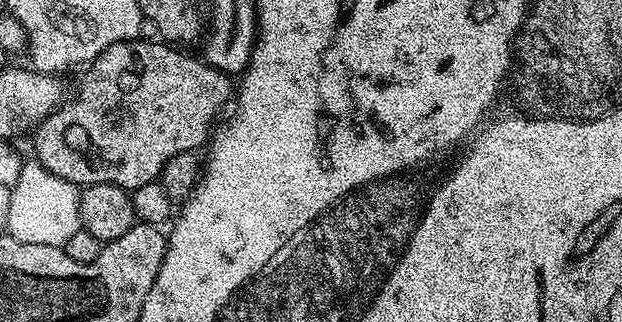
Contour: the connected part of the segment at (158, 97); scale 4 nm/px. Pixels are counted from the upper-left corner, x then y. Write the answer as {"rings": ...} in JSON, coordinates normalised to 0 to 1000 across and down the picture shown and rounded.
{"rings":[[[235,115],[195,127],[193,134],[177,140],[143,199],[138,217],[132,224],[135,233],[133,248],[127,258],[127,298],[122,307],[109,304],[101,329],[93,332],[79,363],[72,363],[72,376],[66,376],[53,410],[58,475],[55,484],[61,494],[61,503],[68,506],[69,519],[79,525],[92,550],[98,550],[105,562],[122,575],[185,568],[191,581],[199,581],[209,599],[220,590],[227,575],[251,565],[259,534],[262,534],[265,500],[272,500],[272,488],[278,488],[285,475],[297,475],[299,469],[318,472],[334,441],[336,422],[341,416],[342,398],[354,366],[350,357],[363,332],[367,342],[368,323],[373,317],[373,236],[365,233],[360,220],[354,220],[350,208],[344,208],[339,196],[334,196],[331,180],[320,174],[318,183],[314,171],[299,171],[294,161],[299,155],[289,152],[286,143],[273,134],[260,127],[248,130],[241,134]]]}

